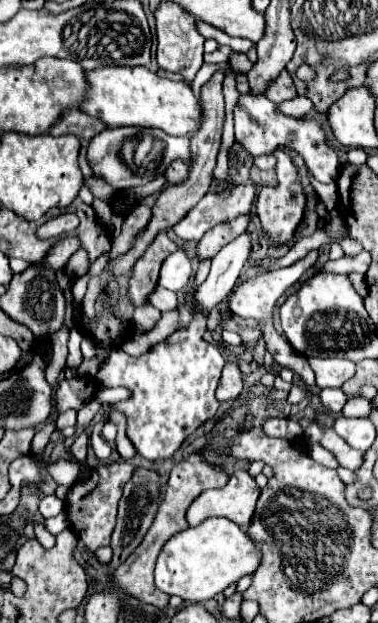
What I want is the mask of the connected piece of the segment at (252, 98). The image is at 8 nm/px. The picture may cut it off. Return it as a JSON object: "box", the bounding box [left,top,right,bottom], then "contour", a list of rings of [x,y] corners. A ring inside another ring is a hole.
{"box":[233,93,341,183],"contour":[[[243,93],[233,109],[233,117],[235,117],[235,139],[251,153],[251,157],[261,157],[261,155],[269,155],[275,147],[281,145],[289,145],[293,147],[307,163],[311,175],[321,181],[321,183],[335,183],[335,179],[339,177],[341,165],[337,161],[335,151],[327,145],[325,135],[319,127],[317,121],[309,119],[293,119],[293,117],[285,117],[275,113],[275,103],[271,103],[263,93]]]}

